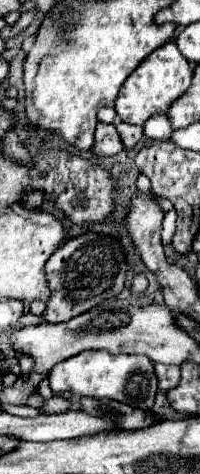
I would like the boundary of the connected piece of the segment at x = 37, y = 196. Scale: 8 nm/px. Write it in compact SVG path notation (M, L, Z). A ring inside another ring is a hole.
M28 190L28 192L24 192L22 200L26 202L28 208L40 208L42 200L44 200L44 192L40 192L40 190Z

